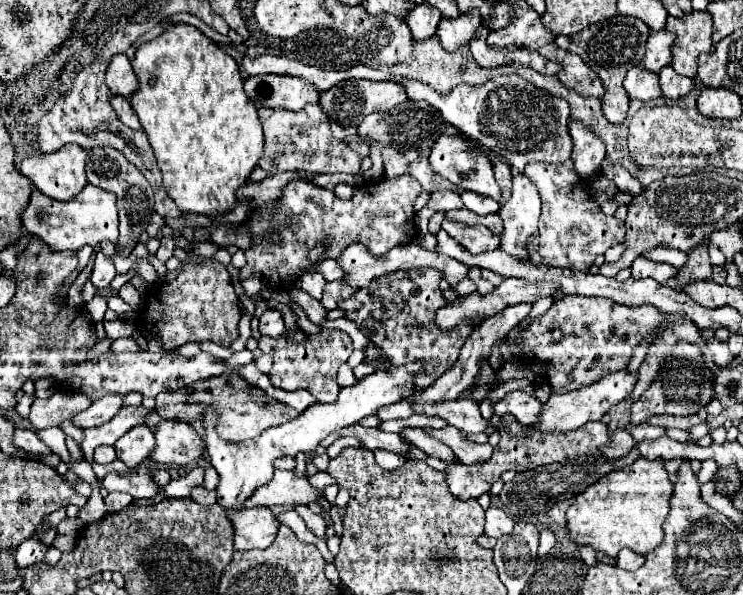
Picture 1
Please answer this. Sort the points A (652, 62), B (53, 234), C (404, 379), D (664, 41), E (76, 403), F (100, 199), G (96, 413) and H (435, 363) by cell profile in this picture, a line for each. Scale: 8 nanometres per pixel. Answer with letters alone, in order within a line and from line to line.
A D
B F
C
E
G
H

